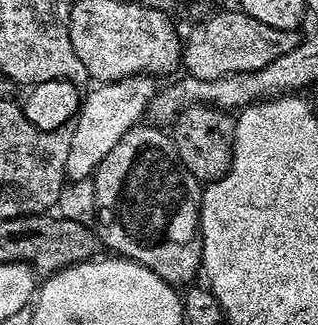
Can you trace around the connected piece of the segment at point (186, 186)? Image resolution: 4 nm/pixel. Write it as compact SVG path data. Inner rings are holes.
M144 126L131 127L91 176L96 206L94 230L99 242L112 250L109 252L140 263L168 283L188 285L202 271L202 184L182 165L171 134Z

